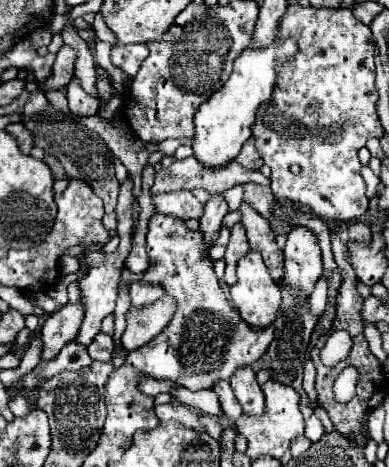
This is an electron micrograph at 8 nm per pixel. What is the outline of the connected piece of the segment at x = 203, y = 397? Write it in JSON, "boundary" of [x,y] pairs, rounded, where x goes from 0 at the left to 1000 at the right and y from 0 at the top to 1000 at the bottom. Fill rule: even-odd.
{"boundary":[[[470,827],[445,831],[440,848],[450,857],[460,857],[465,865],[486,869],[501,882],[517,887],[537,887],[537,891],[573,891],[568,874],[563,874],[563,857],[553,857],[553,839],[548,835],[512,835],[512,839],[491,839]]]}

